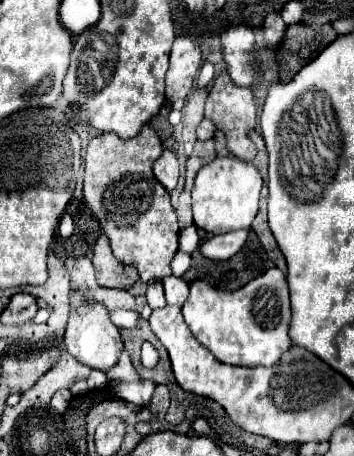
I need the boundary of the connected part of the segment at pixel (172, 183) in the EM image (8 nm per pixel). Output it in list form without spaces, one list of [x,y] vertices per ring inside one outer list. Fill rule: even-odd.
[[[166,149],[160,155],[160,159],[154,163],[154,175],[168,191],[172,191],[176,187],[176,183],[178,183],[178,159],[172,151]]]

